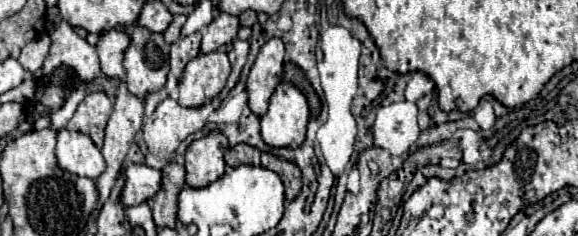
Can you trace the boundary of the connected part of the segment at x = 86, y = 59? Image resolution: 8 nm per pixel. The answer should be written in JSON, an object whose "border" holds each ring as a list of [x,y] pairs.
{"border":[[[60,20],[50,34],[50,40],[50,54],[42,66],[45,77],[62,65],[74,68],[82,82],[92,82],[100,74],[96,48],[80,38],[70,22]]]}

